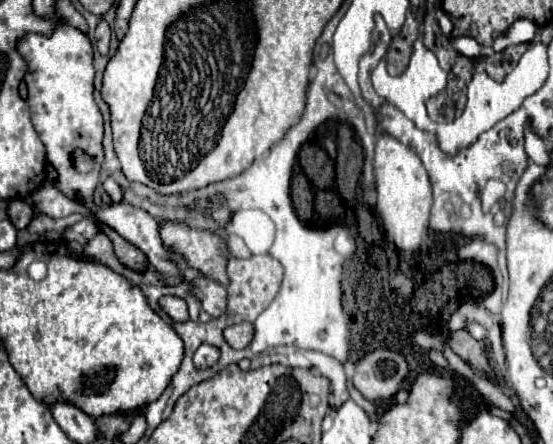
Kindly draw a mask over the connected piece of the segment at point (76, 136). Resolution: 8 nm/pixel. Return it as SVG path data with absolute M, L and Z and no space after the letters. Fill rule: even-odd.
M57 20L49 36L29 32L19 40L19 54L27 62L25 84L29 90L27 104L31 110L31 122L45 144L47 160L57 170L57 188L75 200L79 194L87 206L91 206L91 194L99 180L103 166L103 116L93 102L93 44L79 28ZM81 150L93 158L93 170L79 172L73 164L73 154Z

